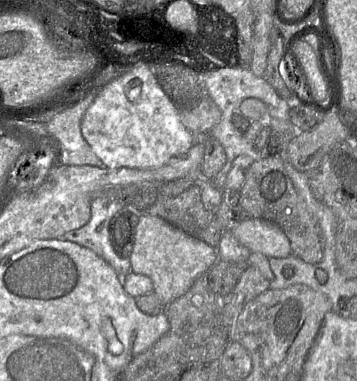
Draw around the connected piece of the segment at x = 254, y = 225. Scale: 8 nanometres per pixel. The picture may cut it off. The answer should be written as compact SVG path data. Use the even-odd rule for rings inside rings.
M247 219L237 223L231 230L237 240L251 252L259 252L267 258L286 258L292 255L289 238L272 222Z

